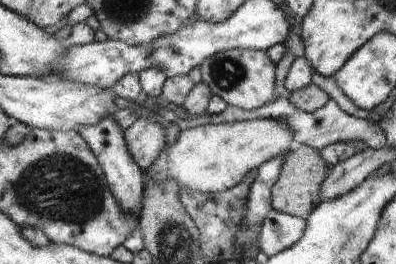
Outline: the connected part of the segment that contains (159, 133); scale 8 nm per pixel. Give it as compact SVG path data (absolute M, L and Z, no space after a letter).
M139 117L124 131L127 149L133 161L145 172L168 145L165 141L165 128L157 119Z

